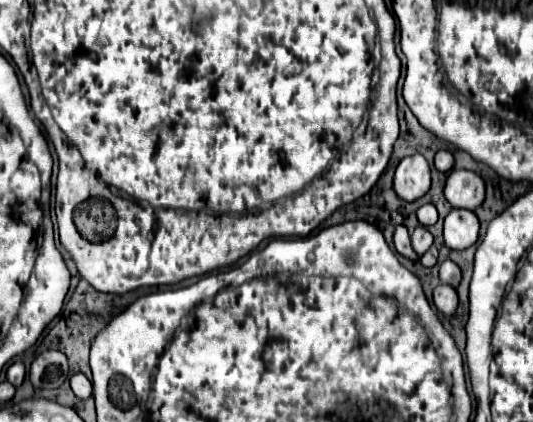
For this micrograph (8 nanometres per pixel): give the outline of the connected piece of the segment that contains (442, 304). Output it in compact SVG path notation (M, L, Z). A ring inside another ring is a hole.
M437 285L433 291L433 303L443 315L453 315L457 309L457 291L449 285Z

